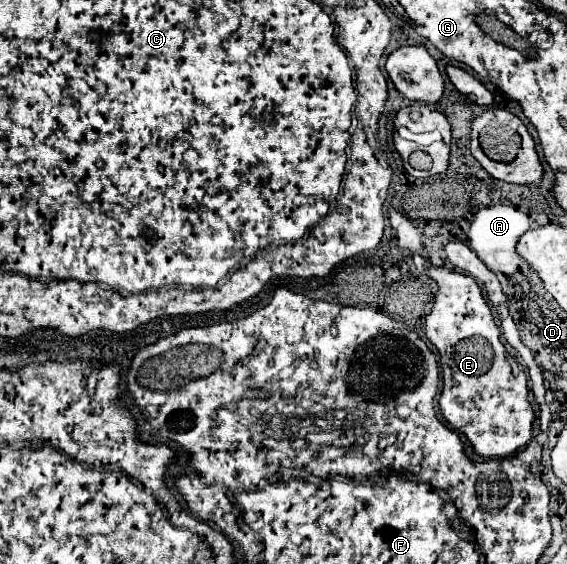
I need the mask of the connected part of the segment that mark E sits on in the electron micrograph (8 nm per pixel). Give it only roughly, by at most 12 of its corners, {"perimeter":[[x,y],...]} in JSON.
{"perimeter":[[391,208],[397,246],[437,282],[425,336],[439,408],[483,458],[529,444],[528,377],[471,276],[433,266]]}

